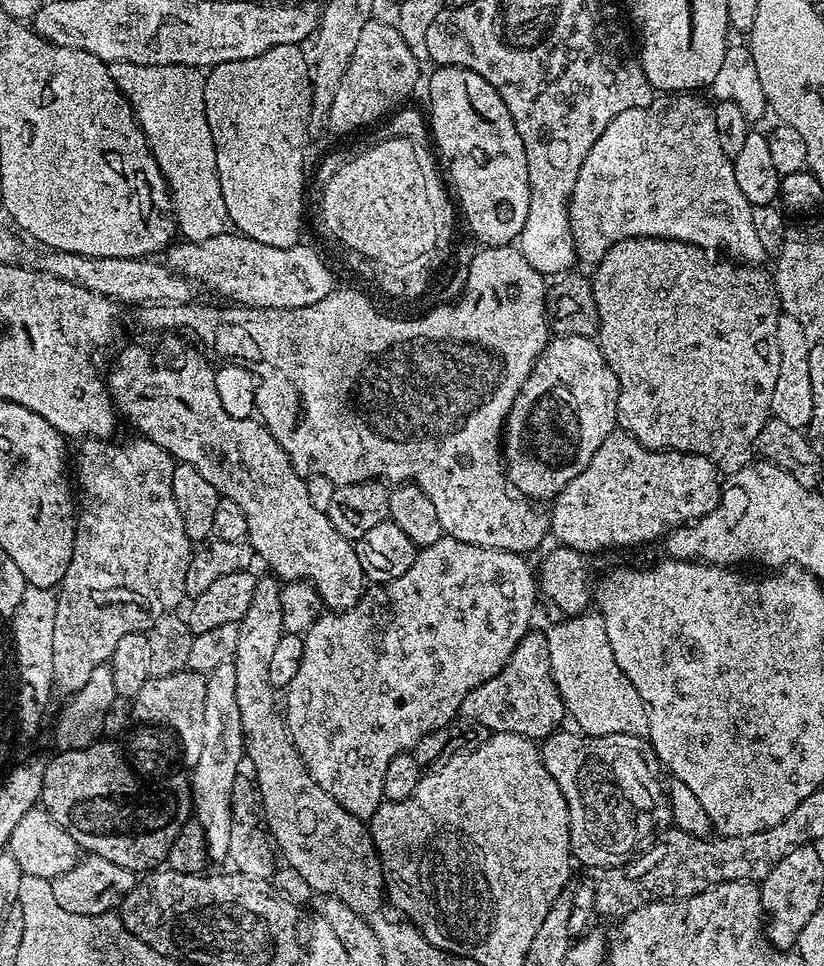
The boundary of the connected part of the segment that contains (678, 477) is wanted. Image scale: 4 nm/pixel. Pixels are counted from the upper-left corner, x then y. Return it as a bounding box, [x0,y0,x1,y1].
[550,430,721,554]

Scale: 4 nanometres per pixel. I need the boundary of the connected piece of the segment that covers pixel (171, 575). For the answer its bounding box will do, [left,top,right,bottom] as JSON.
[52,438,194,694]

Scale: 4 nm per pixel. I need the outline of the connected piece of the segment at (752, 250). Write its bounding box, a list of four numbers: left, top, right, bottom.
[568,94,766,266]

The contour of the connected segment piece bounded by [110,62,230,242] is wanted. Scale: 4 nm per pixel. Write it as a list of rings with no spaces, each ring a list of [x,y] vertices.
[[[114,62],[110,67],[114,82],[120,93],[130,102],[132,112],[135,113],[140,129],[143,130],[162,170],[164,180],[168,183],[179,235],[184,240],[202,242],[225,232],[230,221],[226,202],[222,198],[222,182],[218,182],[218,158],[214,138],[210,134],[210,122],[206,122],[205,73],[201,69],[181,64],[138,66],[134,62]]]

